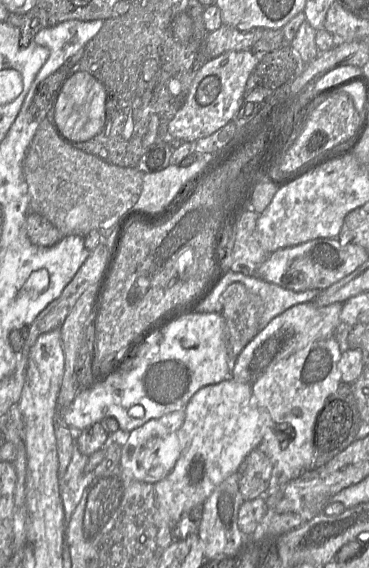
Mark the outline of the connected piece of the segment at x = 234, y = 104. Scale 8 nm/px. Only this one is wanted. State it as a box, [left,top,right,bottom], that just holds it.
[168,50,259,143]

